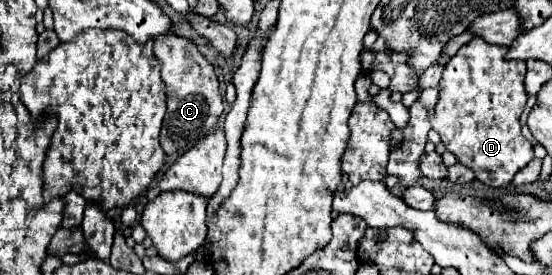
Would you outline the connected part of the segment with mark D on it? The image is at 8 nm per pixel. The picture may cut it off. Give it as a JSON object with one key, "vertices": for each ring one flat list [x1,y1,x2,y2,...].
{"vertices":[[473,38,459,48,439,82,441,96,431,122,457,162,471,168,475,178,491,188,507,186,513,176,533,160,531,142,521,136,519,124,527,102,523,86,527,68,521,60,505,60,505,54,507,46,487,44,483,38]]}

